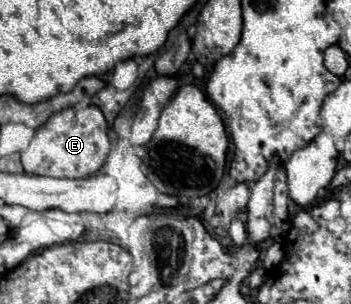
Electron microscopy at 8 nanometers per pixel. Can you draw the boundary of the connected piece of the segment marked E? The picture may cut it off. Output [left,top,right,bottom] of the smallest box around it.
[21,106,111,178]

